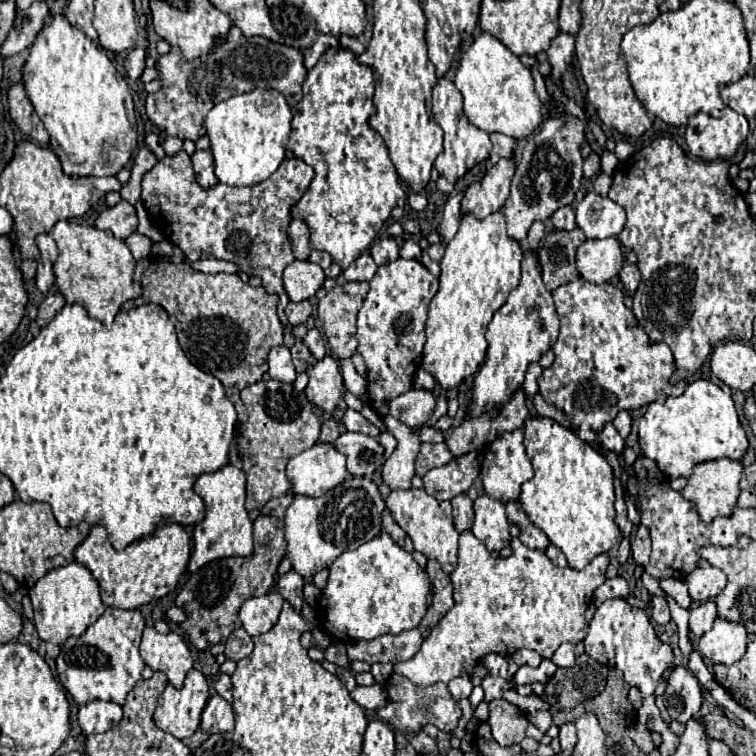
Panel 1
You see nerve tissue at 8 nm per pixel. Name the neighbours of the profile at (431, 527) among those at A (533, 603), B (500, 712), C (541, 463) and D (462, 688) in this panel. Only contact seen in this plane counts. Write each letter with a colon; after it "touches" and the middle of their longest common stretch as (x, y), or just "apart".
A: touches (456, 554)
B: apart
C: apart
D: apart

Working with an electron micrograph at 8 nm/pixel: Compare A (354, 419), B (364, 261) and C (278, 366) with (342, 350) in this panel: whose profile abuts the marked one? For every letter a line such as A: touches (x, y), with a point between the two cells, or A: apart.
A: apart
B: touches (357, 280)
C: apart

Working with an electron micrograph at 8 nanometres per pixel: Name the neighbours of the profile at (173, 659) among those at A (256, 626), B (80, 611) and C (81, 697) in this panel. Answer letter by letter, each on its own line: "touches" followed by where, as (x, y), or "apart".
A: apart
B: apart
C: touches (139, 647)

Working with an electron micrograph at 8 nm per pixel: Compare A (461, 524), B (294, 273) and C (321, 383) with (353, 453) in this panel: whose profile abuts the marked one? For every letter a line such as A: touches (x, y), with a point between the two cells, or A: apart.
A: apart
B: apart
C: apart

